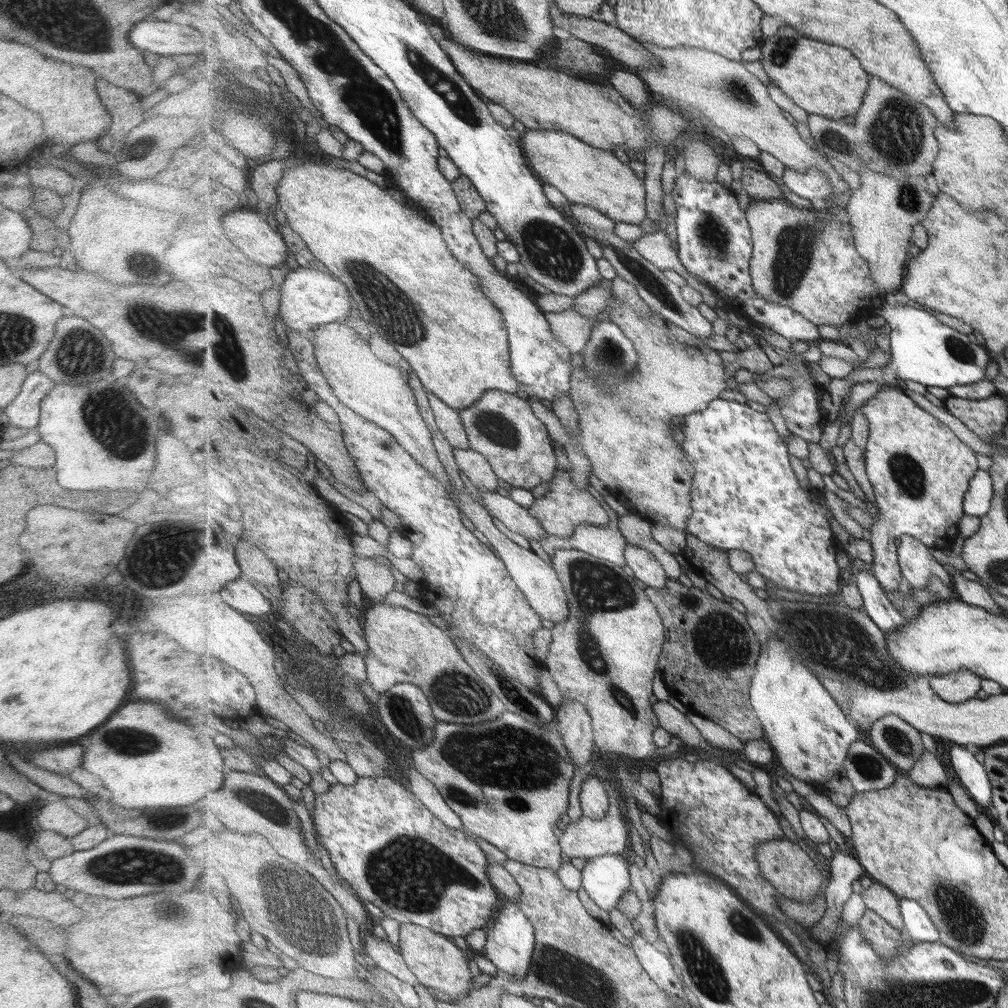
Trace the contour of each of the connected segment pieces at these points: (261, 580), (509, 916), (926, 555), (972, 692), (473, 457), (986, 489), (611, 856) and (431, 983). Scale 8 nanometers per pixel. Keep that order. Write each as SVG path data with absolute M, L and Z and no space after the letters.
M247 537L236 543L236 558L239 558L243 577L264 586L282 587L279 582L279 569L263 553L263 550L255 546L248 538L247 540L245 538Z
M508 901L494 921L494 925L487 931L485 944L486 958L492 961L498 971L503 971L511 977L523 980L529 973L534 960L534 950L537 946L534 926L517 902Z
M903 535L899 539L898 566L914 590L928 586L934 576L940 578L947 586L954 584L954 576L939 564L935 556L931 554L929 546L925 545L919 538L909 535Z
M966 668L929 679L934 691L950 703L962 703L977 698L982 689L982 678Z
M457 447L454 448L454 455L460 470L466 474L476 488L486 488L491 492L499 490L499 477L484 454L471 448Z
M979 469L970 480L970 489L964 497L964 510L969 516L985 516L992 507L995 494L994 484L989 471Z
M609 853L603 856L593 857L587 860L583 873L583 888L603 910L611 912L618 908L618 904L625 898L625 893L631 891L631 872L629 862L625 856L617 853Z
M413 923L399 924L400 953L405 957L407 966L420 982L428 988L435 989L452 998L452 1002L460 1002L466 997L471 985L476 984L473 977L474 966L467 959L464 950L458 948L450 937L439 934L425 926Z

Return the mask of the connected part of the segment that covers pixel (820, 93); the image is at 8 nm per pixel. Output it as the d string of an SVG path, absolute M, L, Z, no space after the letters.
M793 27L783 28L779 36L765 40L763 45L763 66L767 76L782 92L808 114L818 114L827 119L841 121L845 116L856 116L861 110L867 91L870 89L870 74L863 64L847 48L831 46L814 39L801 38Z

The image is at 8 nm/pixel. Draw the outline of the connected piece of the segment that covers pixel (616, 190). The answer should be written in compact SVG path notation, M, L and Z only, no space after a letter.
M526 129L520 136L526 158L545 183L558 188L575 204L596 208L615 222L641 225L648 218L646 183L613 152L591 146L561 131Z

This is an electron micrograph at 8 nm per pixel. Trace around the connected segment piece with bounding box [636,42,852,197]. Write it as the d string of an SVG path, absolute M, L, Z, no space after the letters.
M641 42L659 61L659 68L636 69L636 74L647 84L656 99L669 104L683 104L683 110L695 110L695 116L701 122L711 122L719 126L731 139L750 138L760 146L762 152L768 152L782 160L789 169L809 172L818 168L826 173L832 186L832 197L852 192L850 184L816 148L811 148L795 125L791 124L785 112L769 96L767 84L755 76L742 62L731 61L715 51L699 47L677 48L660 47Z

